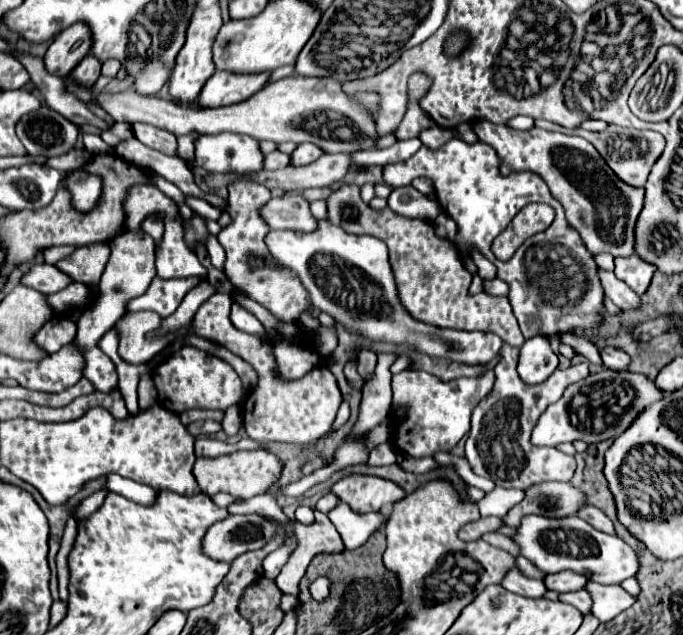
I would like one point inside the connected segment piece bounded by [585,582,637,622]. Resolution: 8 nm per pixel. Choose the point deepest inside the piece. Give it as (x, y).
(608, 601)

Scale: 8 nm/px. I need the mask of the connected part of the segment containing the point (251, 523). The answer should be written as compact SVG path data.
M227 516L207 530L203 538L203 552L209 558L233 562L243 552L263 548L275 534L277 526L265 516Z

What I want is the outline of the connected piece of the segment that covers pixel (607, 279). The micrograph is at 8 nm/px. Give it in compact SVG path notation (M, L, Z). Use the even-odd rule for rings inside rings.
M597 268L597 274L601 278L601 286L605 290L605 296L609 296L621 310L633 310L639 308L639 296L625 286L625 282L617 280L613 272Z

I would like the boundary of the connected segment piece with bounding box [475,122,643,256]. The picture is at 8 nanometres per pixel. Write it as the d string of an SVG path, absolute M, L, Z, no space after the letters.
M477 122L475 132L481 142L495 148L503 160L503 172L529 170L539 174L549 186L555 200L565 208L567 222L581 234L591 254L609 252L613 256L629 256L635 244L635 222L643 208L643 188L633 188L621 182L605 164L591 142L581 136L549 132L541 128L515 130L493 122Z

